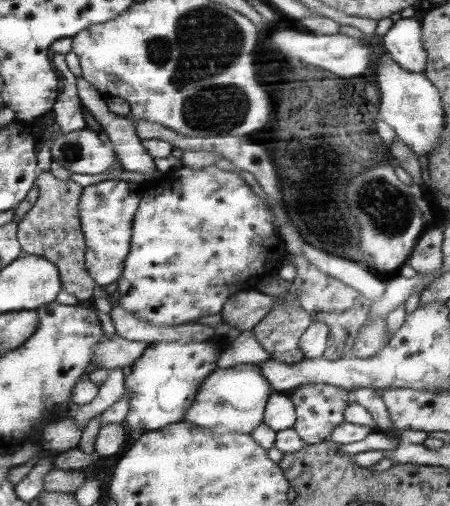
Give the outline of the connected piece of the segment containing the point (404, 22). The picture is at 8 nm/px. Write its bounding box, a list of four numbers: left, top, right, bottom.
[382,17,427,74]

